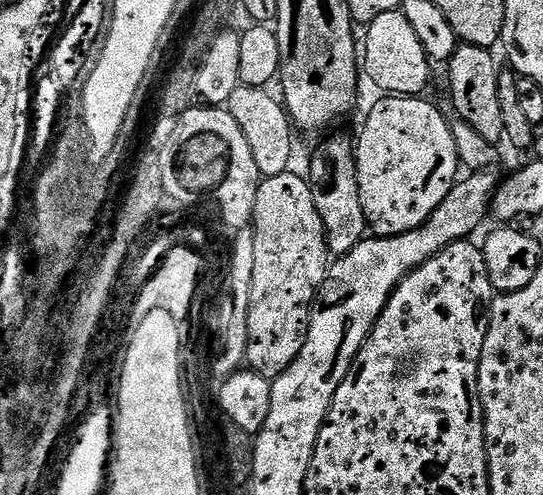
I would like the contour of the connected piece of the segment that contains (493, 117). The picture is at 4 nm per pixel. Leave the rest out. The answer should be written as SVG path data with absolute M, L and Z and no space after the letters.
M461 44L455 50L455 55L445 67L447 78L451 81L451 106L458 117L463 118L485 140L492 144L504 141L501 128L501 100L497 100L499 87L500 63L495 63L495 58L486 46L469 46Z

